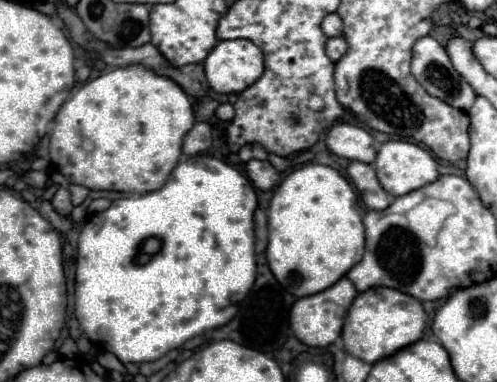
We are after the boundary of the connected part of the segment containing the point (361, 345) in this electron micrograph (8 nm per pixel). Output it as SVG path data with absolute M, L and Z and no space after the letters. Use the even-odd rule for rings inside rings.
M374 287L356 295L344 321L342 339L348 355L358 357L372 365L378 359L384 359L386 355L392 355L394 351L408 347L410 343L416 343L424 334L424 325L426 313L418 299L398 289Z

